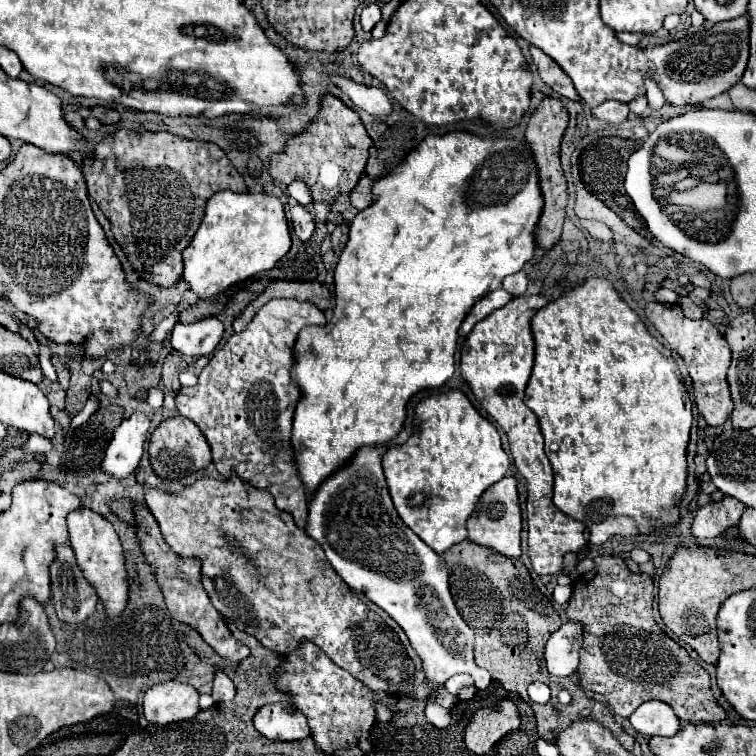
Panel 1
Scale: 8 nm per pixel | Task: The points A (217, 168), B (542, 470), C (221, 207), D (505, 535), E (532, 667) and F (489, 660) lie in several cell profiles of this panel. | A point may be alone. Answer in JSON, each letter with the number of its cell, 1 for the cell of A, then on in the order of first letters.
{"A":1,"B":2,"C":3,"D":4,"E":5,"F":5}

